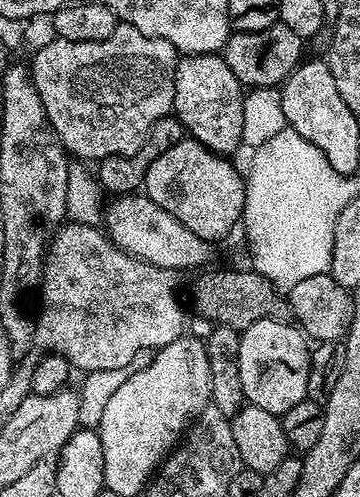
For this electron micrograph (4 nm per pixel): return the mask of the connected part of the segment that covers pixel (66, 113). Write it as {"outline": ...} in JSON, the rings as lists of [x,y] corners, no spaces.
{"outline":[[[119,23],[112,34],[100,42],[71,42],[57,38],[35,51],[32,57],[32,79],[40,94],[49,127],[55,137],[59,136],[61,147],[71,157],[97,162],[109,156],[129,156],[139,148],[143,136],[156,121],[171,115],[180,54],[164,38],[140,34],[136,26]]]}

